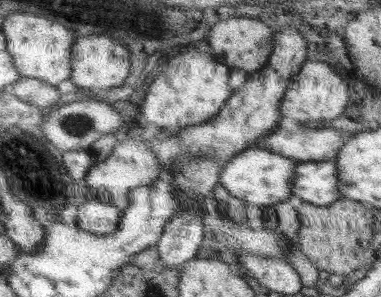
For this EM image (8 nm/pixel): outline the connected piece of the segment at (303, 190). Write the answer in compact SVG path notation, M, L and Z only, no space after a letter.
M301 161L295 165L290 189L292 194L303 202L319 206L339 200L342 194L336 182L336 162Z

